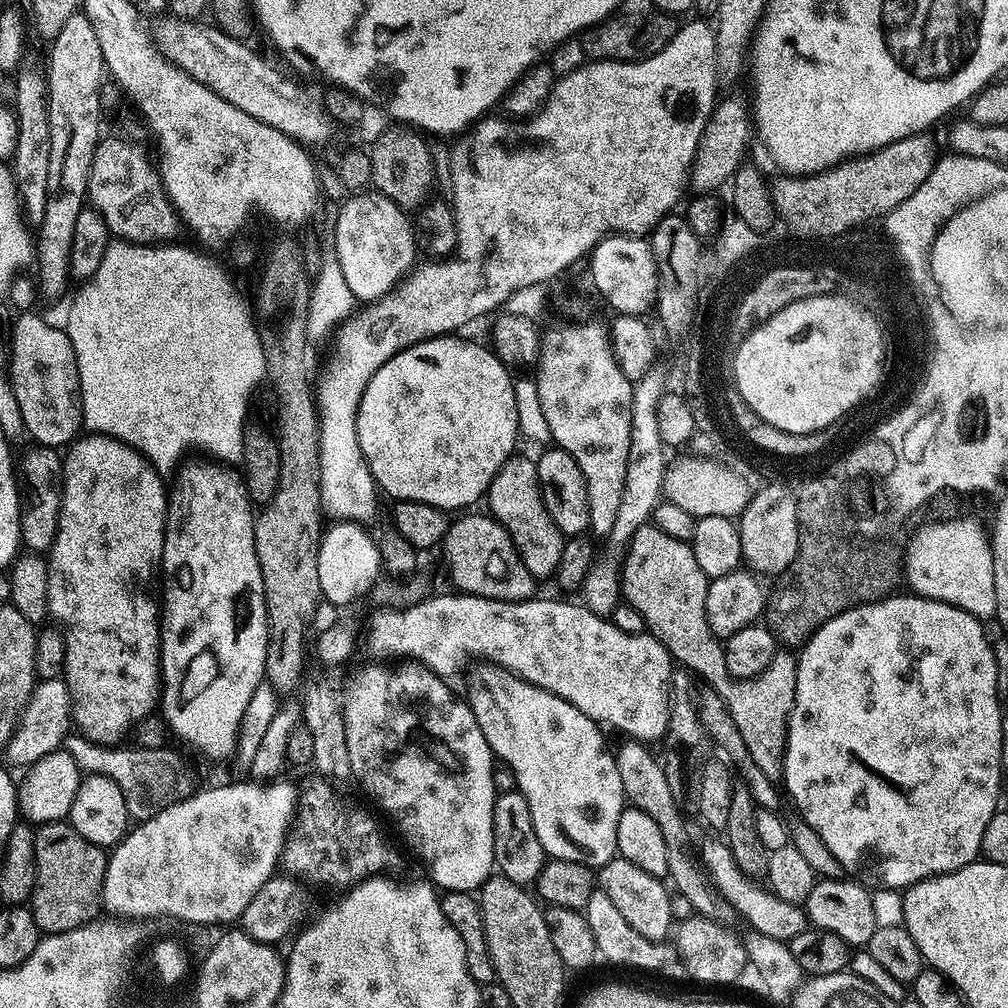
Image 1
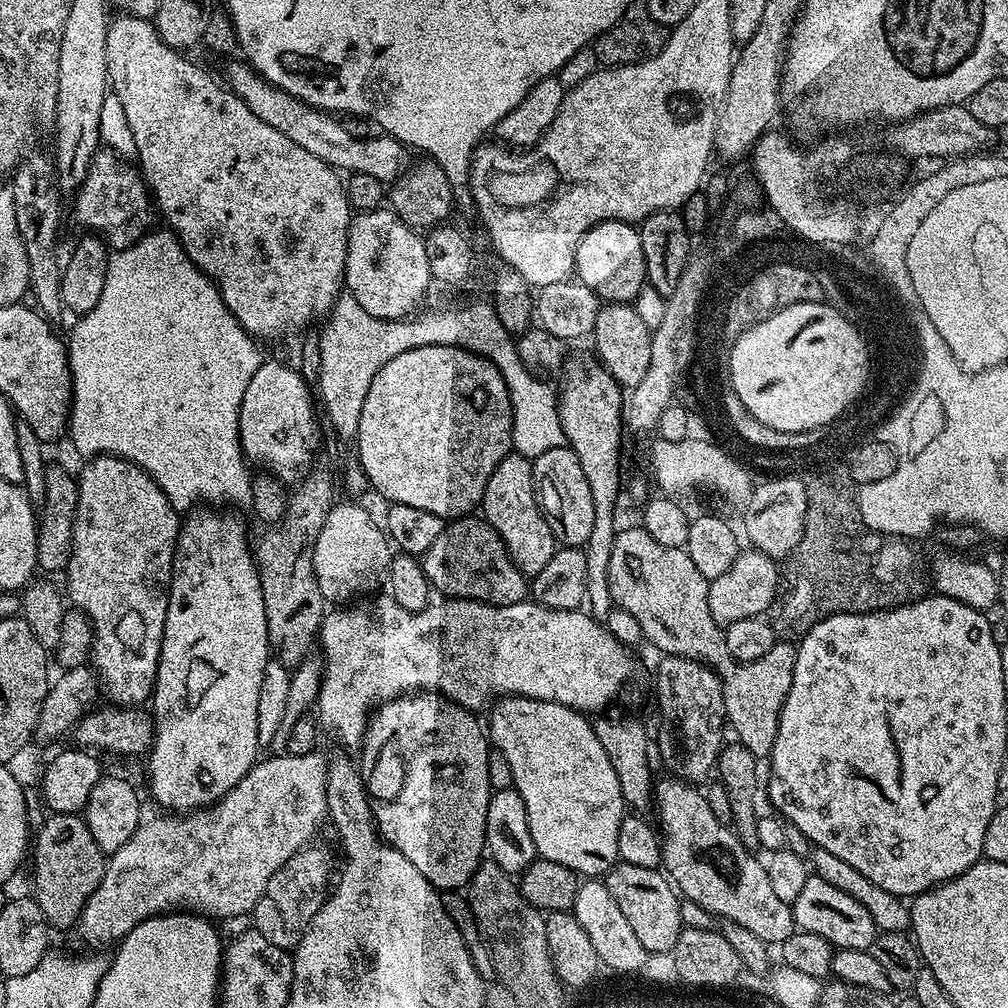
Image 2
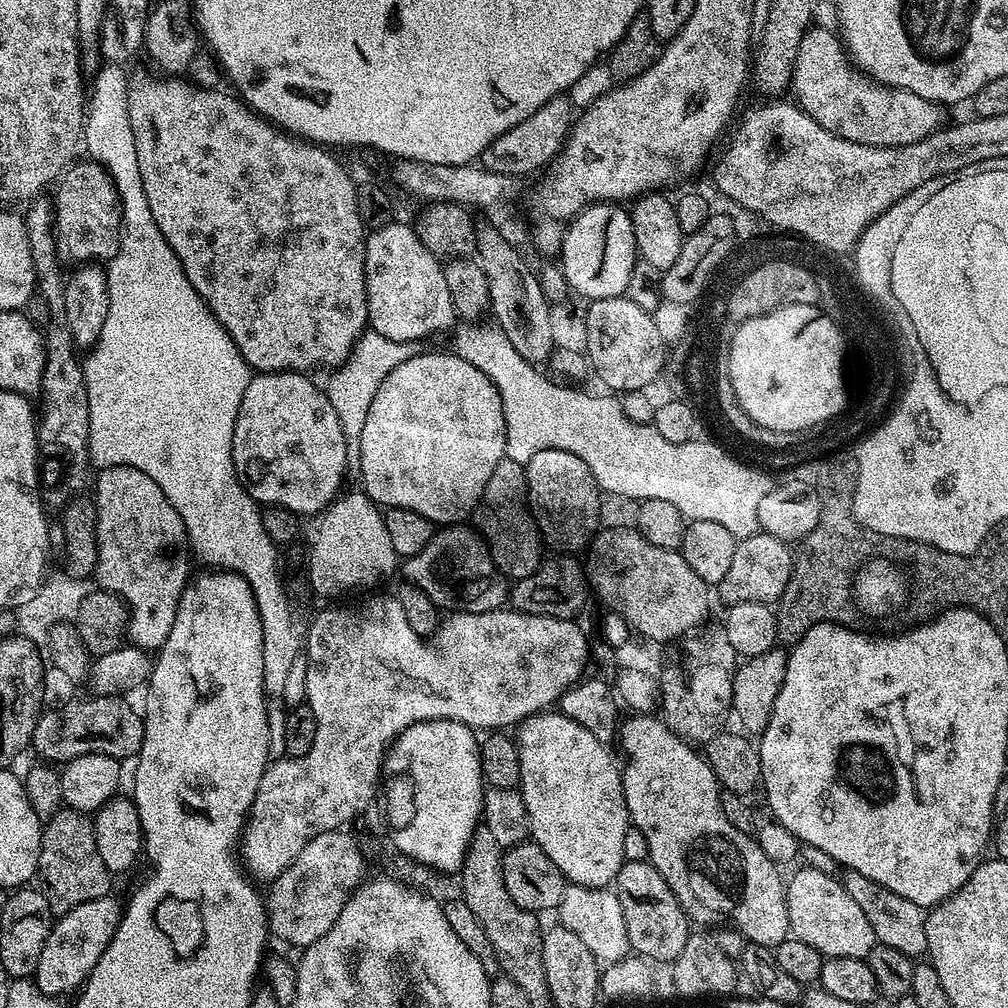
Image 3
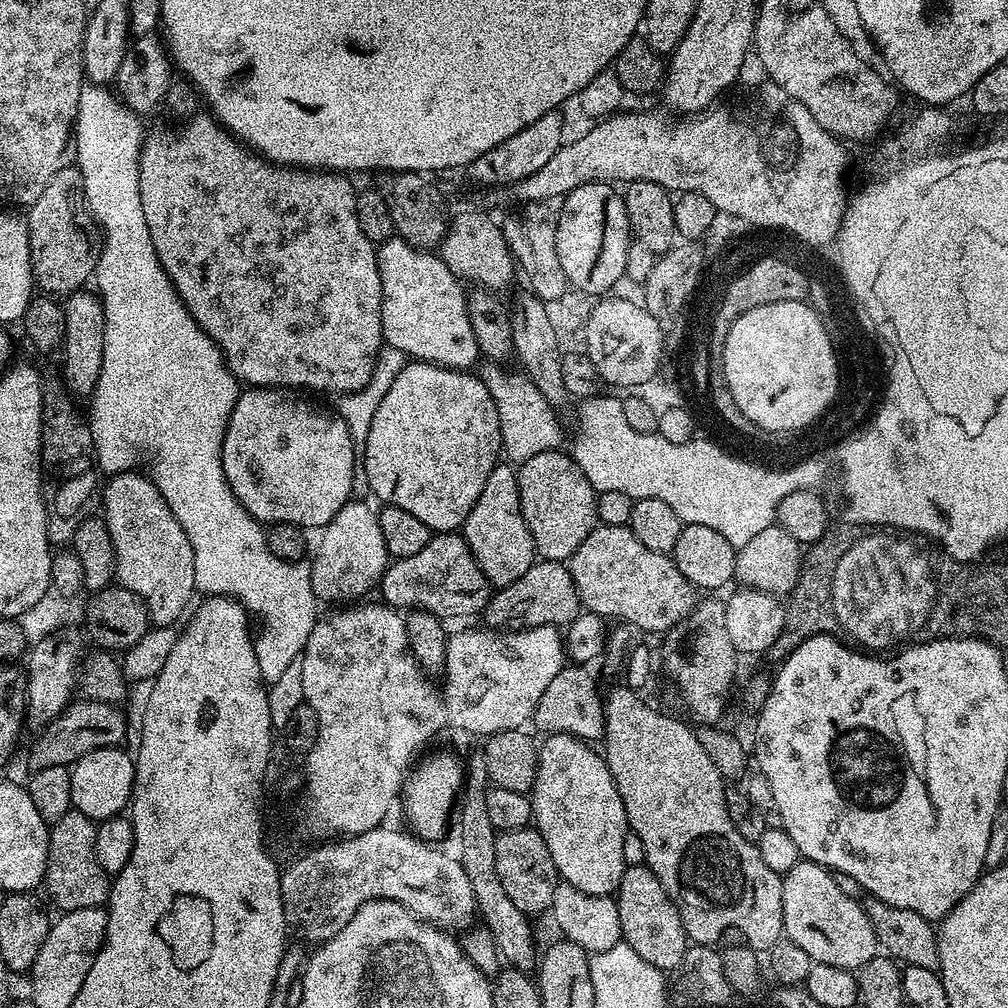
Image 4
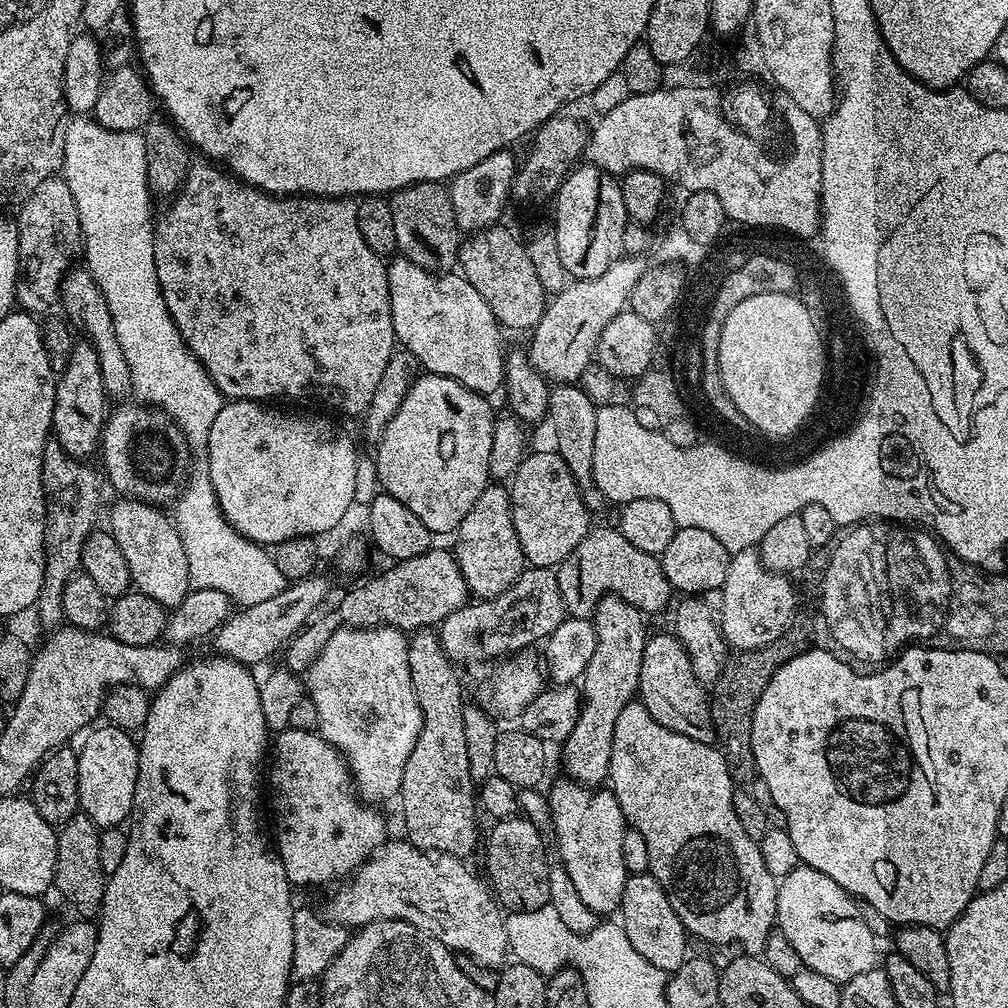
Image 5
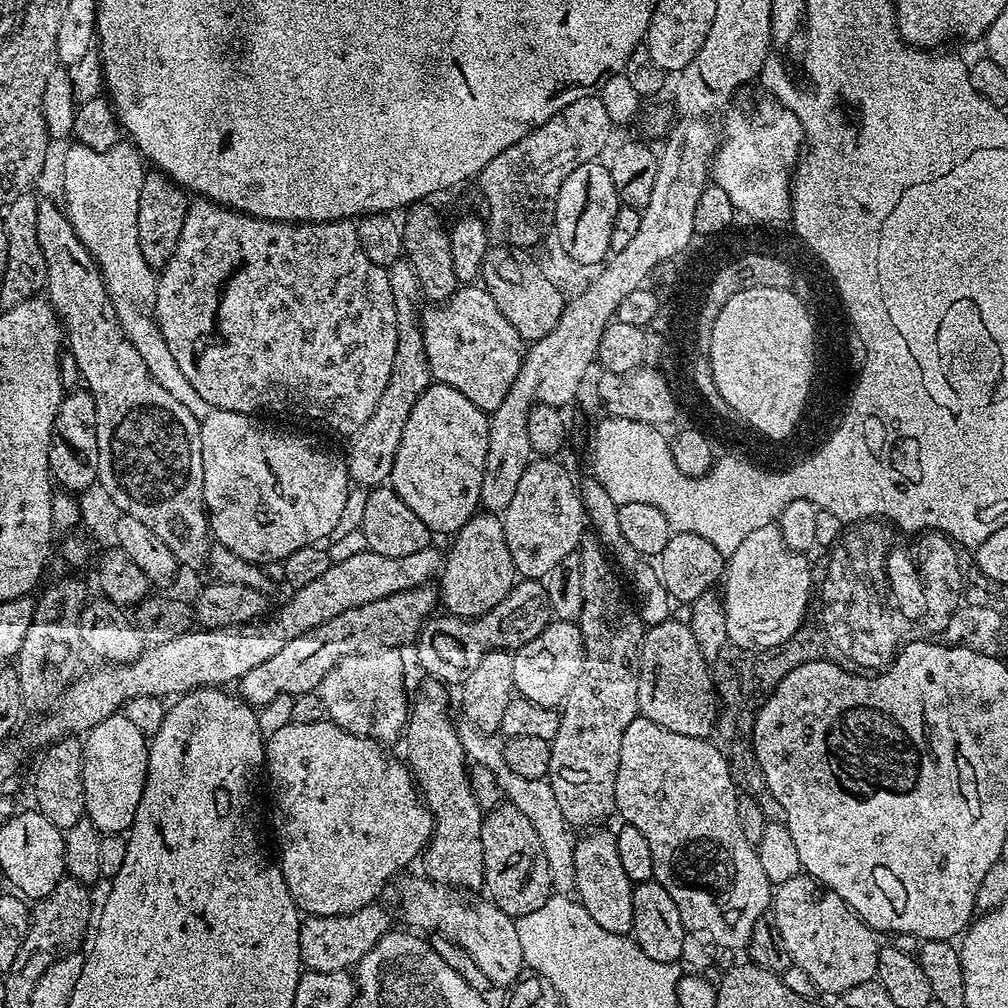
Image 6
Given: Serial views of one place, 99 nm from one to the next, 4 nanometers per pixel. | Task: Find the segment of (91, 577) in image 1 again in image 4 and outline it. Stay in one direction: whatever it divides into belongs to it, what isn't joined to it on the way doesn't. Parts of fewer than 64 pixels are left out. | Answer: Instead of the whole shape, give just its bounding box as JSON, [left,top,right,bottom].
[102,470,197,626]

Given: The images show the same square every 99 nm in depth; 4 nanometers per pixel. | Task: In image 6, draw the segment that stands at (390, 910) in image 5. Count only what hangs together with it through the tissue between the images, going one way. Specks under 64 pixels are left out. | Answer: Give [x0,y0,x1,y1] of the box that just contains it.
[404,878,526,989]

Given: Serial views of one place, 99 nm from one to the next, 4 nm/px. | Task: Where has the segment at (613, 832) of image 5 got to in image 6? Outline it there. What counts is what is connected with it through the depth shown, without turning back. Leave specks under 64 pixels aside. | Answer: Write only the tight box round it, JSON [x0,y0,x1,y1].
[572,830,632,936]

